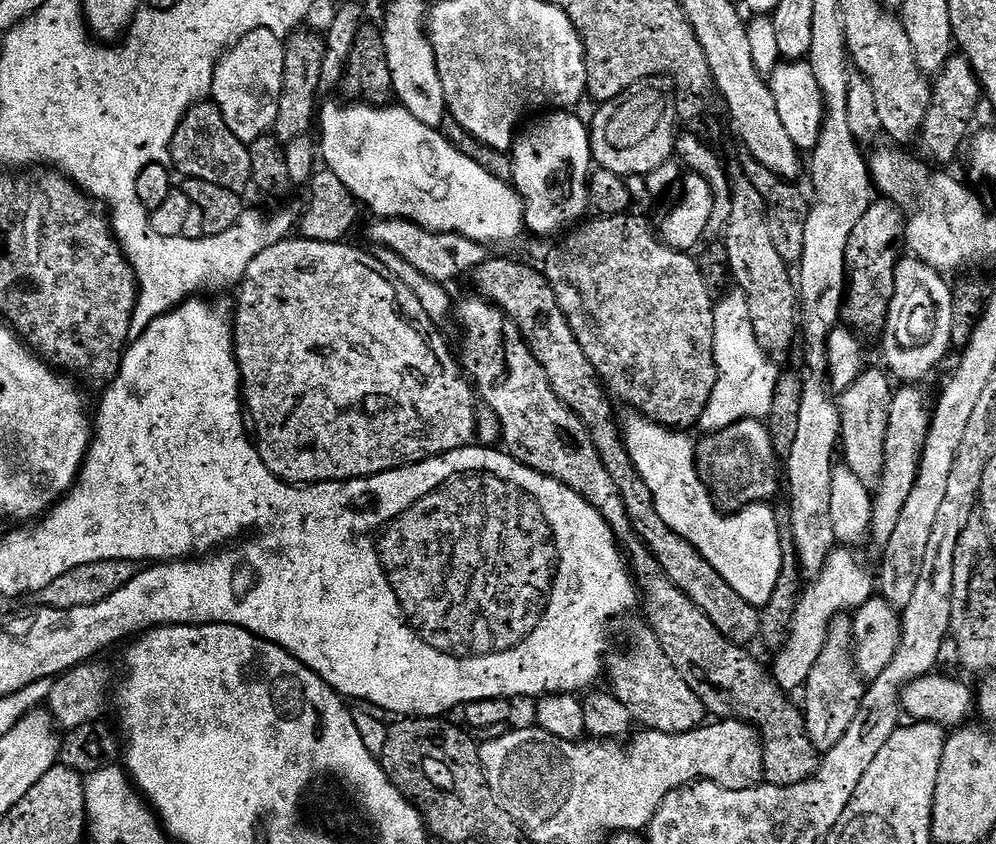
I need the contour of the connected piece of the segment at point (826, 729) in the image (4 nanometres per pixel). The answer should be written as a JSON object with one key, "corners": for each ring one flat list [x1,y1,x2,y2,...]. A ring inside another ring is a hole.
{"corners":[[848,614,834,617,828,627,826,646,822,646,822,654,818,654,818,662,814,662,814,670,810,670,810,678,802,689,804,729,821,754,829,752,840,741,842,734,850,730,850,722,854,722,854,714,858,714,858,706,864,697,866,684,856,667,852,621,853,617]]}

